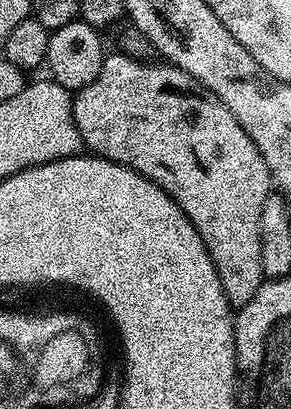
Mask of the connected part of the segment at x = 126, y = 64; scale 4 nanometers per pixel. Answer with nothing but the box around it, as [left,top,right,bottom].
[73,51,272,307]

